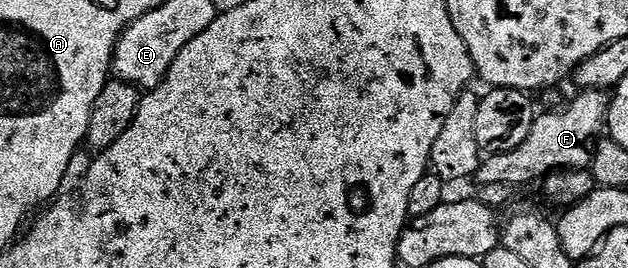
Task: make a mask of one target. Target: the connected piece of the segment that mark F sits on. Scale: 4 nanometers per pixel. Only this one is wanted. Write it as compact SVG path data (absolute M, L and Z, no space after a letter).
M581 91L578 96L578 99L571 100L562 111L538 114L537 120L531 125L531 133L527 133L527 141L523 141L519 149L511 149L511 153L488 156L481 164L479 179L493 187L521 187L524 183L533 183L536 179L544 180L559 171L583 171L592 168L597 144L607 127L611 95L608 91Z

